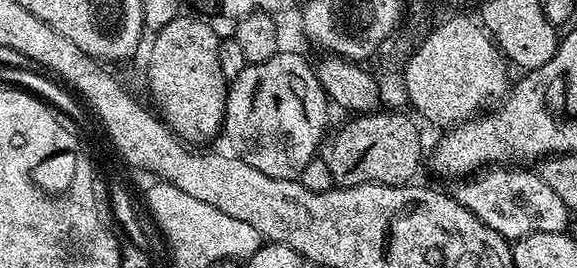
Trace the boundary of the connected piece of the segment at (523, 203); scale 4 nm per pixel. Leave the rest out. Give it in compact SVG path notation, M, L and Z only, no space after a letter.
M496 164L478 171L466 180L456 181L454 186L454 198L462 206L469 208L469 212L473 212L473 216L477 216L481 224L493 228L493 232L503 238L518 240L541 232L560 233L561 199L534 169Z

